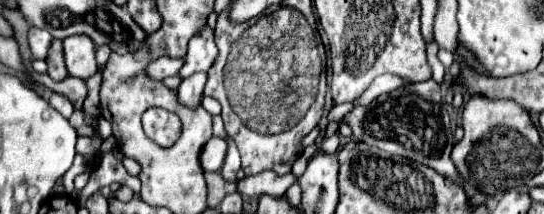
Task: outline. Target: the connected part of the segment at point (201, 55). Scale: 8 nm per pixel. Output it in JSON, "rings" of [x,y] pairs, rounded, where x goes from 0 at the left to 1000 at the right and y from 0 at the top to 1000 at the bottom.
{"rings":[[[377,126],[366,173],[355,173],[347,192],[347,238],[340,257],[340,304],[333,313],[329,350],[347,360],[358,332],[384,332],[384,313],[399,276],[399,210],[392,192],[392,145]]]}

